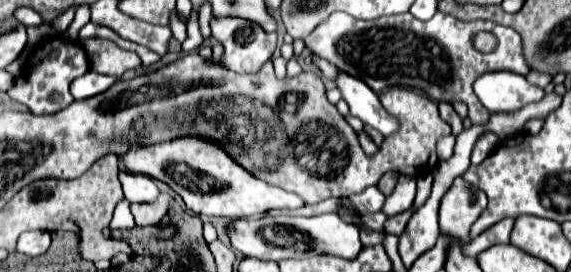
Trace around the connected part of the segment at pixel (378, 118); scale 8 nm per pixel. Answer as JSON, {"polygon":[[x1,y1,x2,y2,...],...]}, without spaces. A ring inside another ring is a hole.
{"polygon":[[341,72,337,78,337,88,343,92,343,98,351,108,351,116,357,116,363,124,375,128,383,138,399,130,399,120,387,114,379,96,363,80]]}

